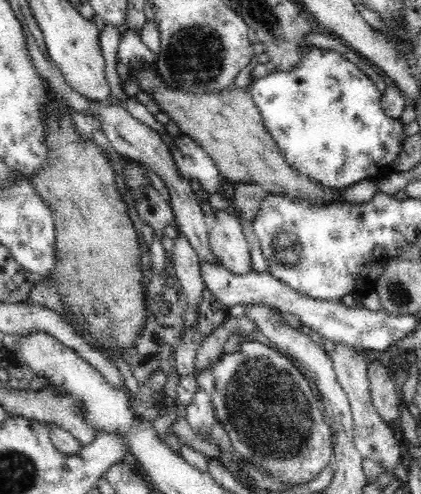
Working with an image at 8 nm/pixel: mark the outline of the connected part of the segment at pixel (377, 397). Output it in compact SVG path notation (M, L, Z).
M379 360L368 361L368 378L373 405L387 425L392 427L395 419L399 419L400 405L394 379L389 376L387 366Z

